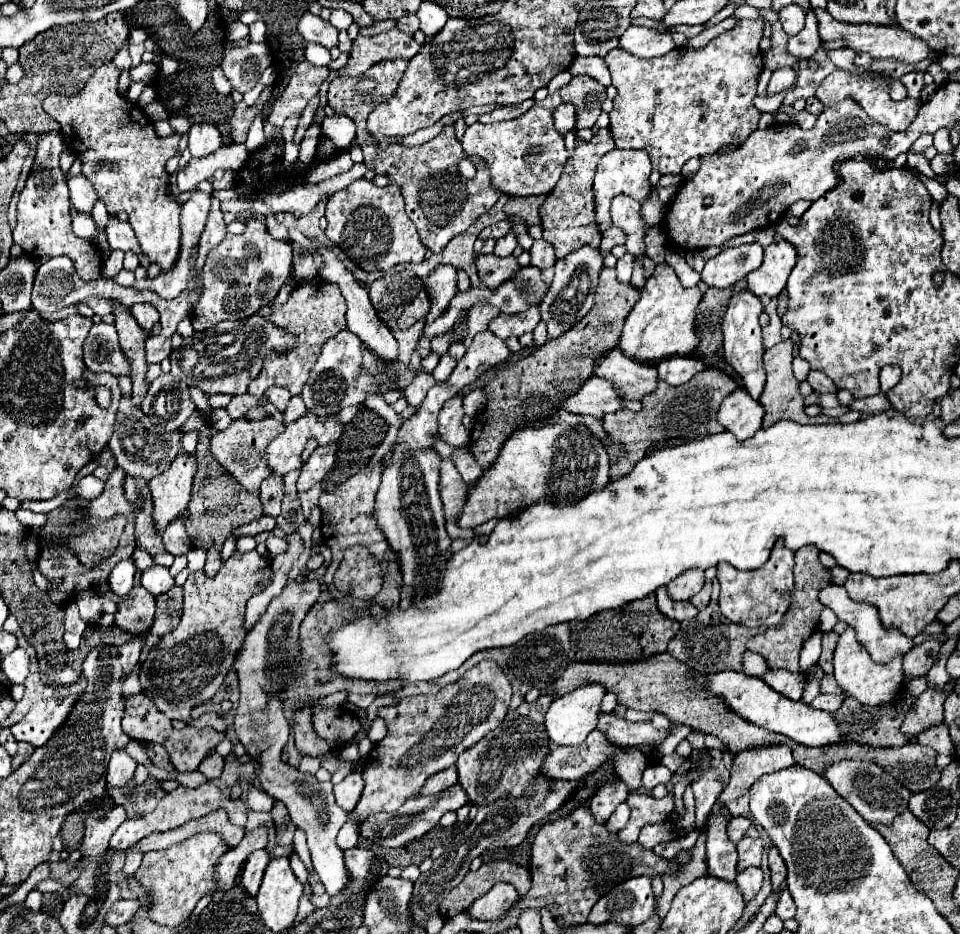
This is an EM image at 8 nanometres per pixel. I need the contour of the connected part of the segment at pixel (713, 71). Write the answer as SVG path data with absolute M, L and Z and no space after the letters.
M740 20L740 24L724 34L720 34L718 38L710 40L704 48L692 50L692 48L674 48L672 52L658 56L658 58L636 58L632 54L628 54L626 50L614 48L606 54L606 64L610 68L612 74L612 84L618 88L618 96L614 98L614 108L610 112L610 132L614 136L614 142L618 148L642 148L648 152L650 160L652 160L652 168L662 172L662 174L680 174L684 162L692 156L706 156L706 154L716 154L718 150L722 150L722 146L742 146L748 138L748 134L752 134L758 128L758 120L760 120L760 110L752 104L754 96L756 96L756 80L762 66L762 52L758 50L758 44L762 40L762 30L764 24L760 20Z

